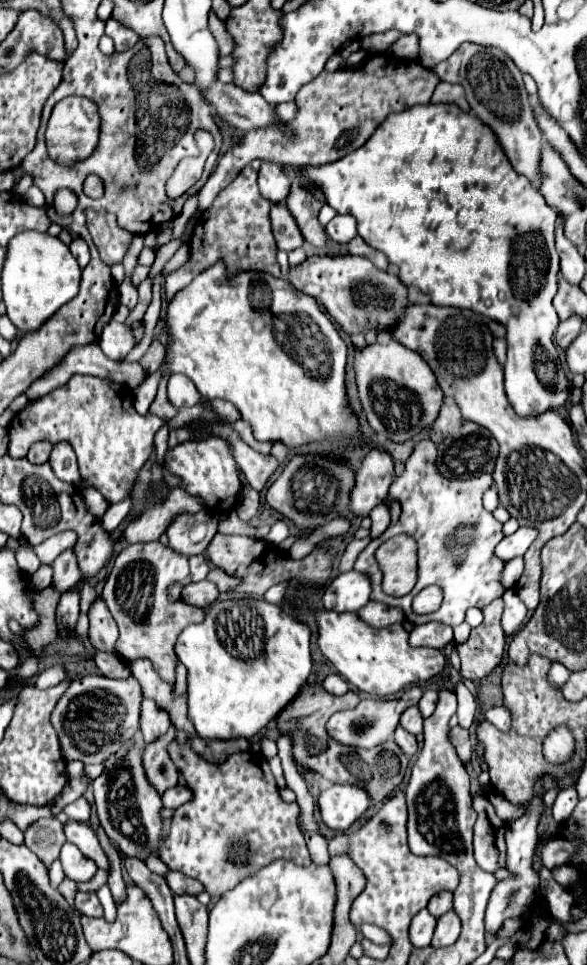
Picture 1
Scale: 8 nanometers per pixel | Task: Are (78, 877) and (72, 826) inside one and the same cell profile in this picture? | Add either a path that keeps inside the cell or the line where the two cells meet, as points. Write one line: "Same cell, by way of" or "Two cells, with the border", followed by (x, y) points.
Two cells, with the border (66, 842), (77, 846), (83, 855), (93, 859), (98, 868)

